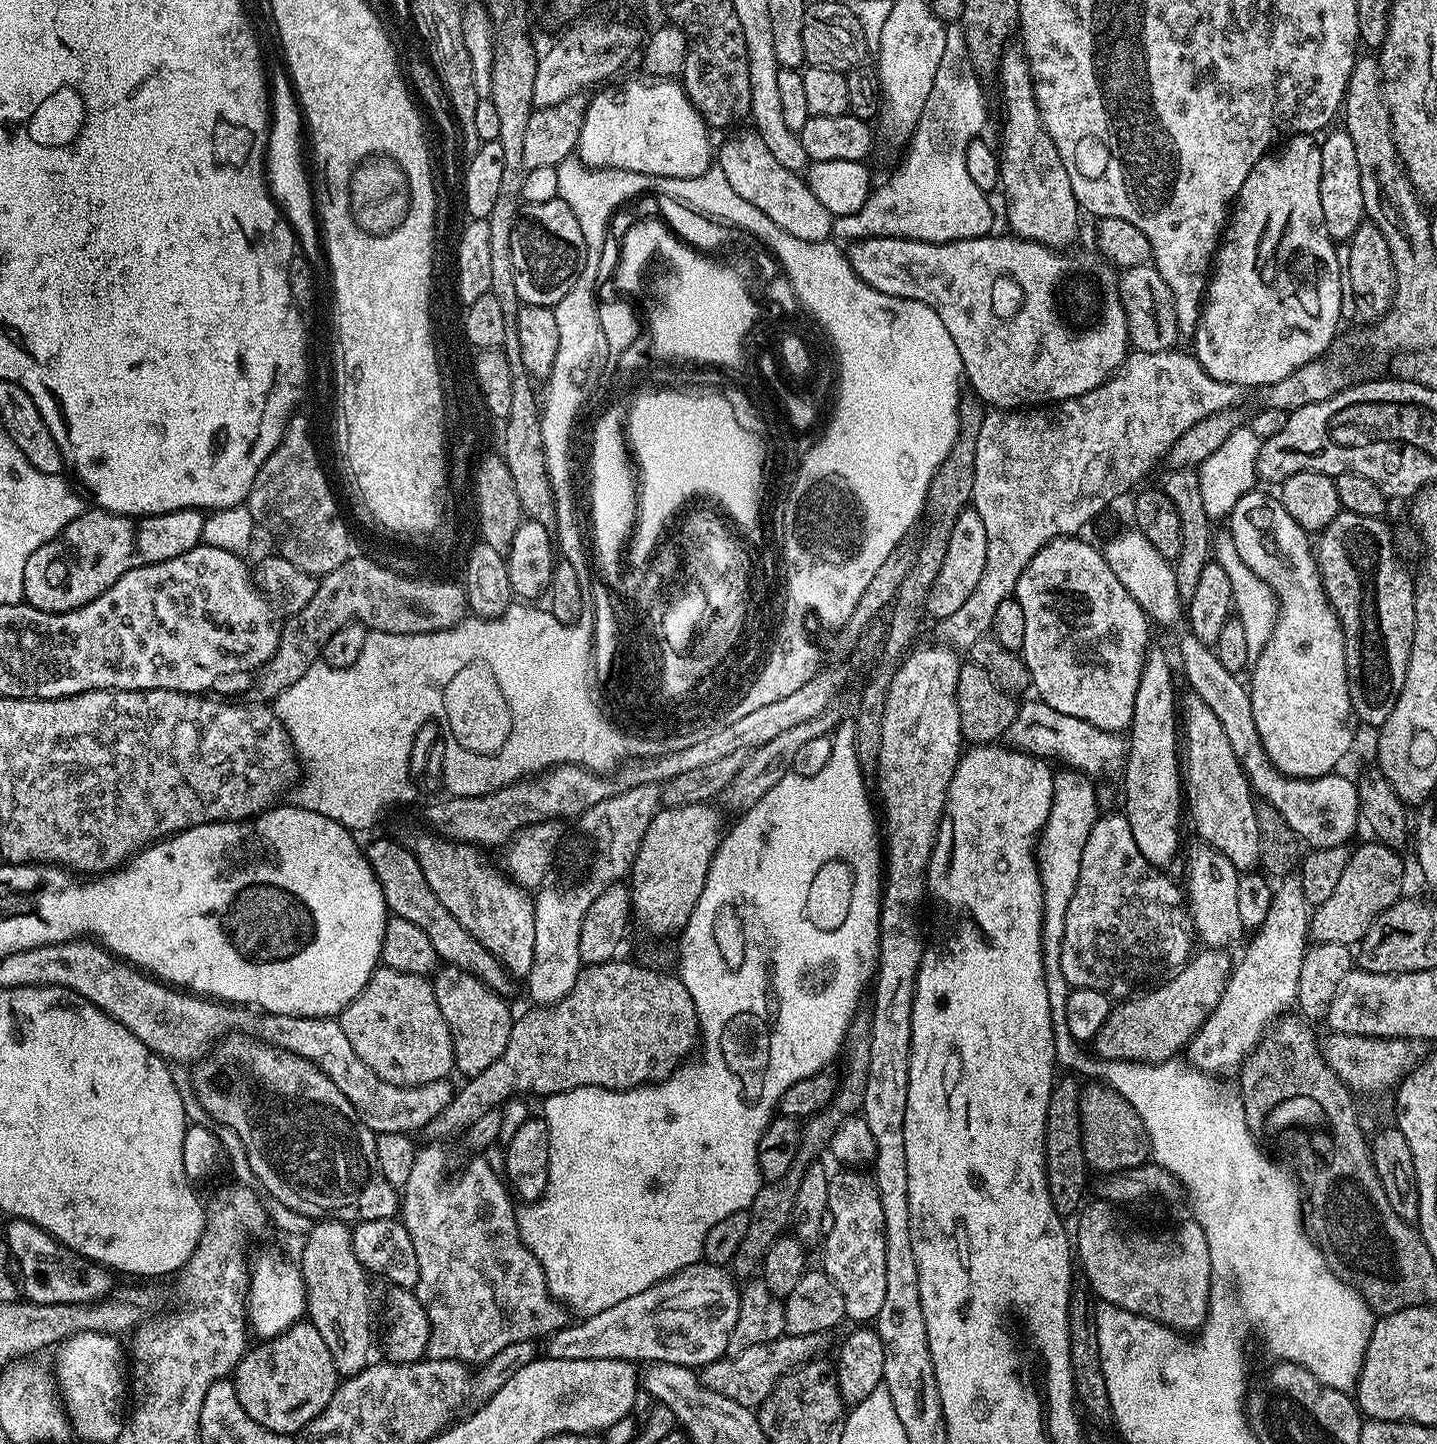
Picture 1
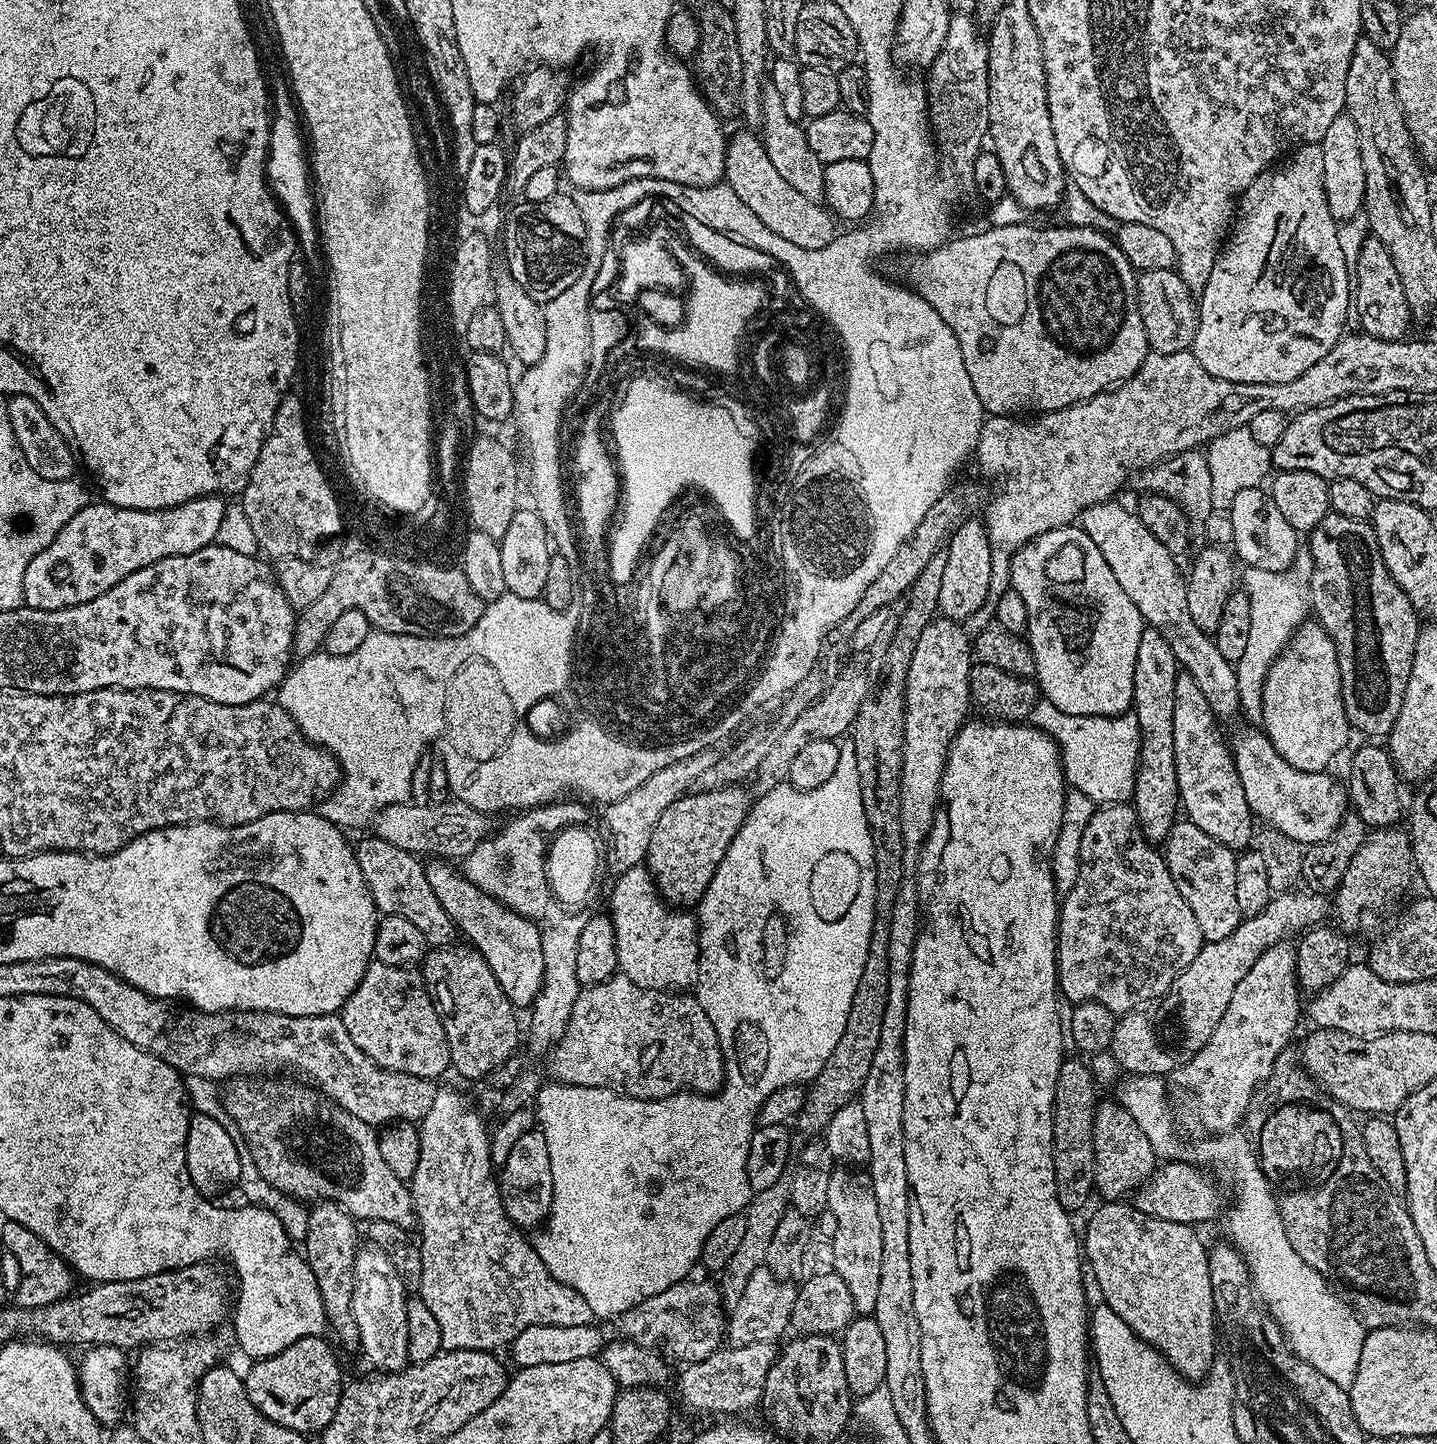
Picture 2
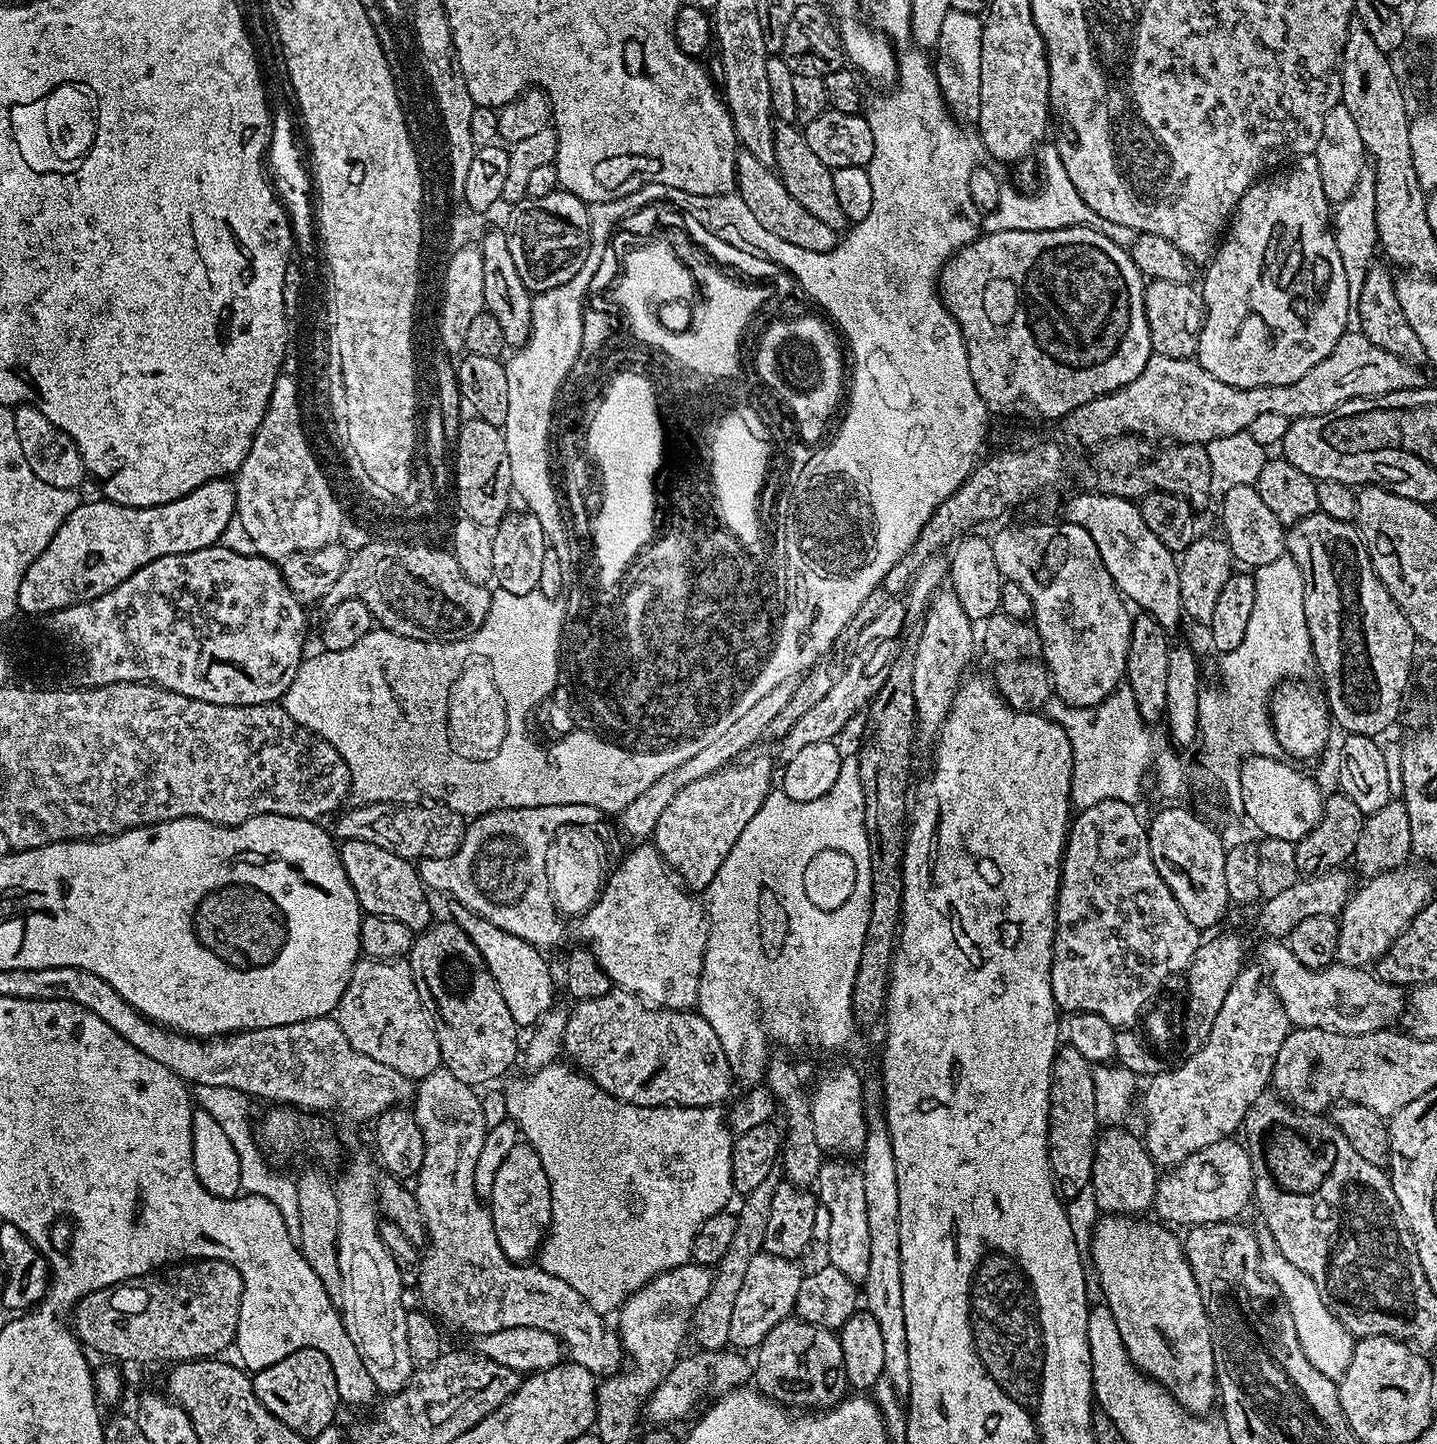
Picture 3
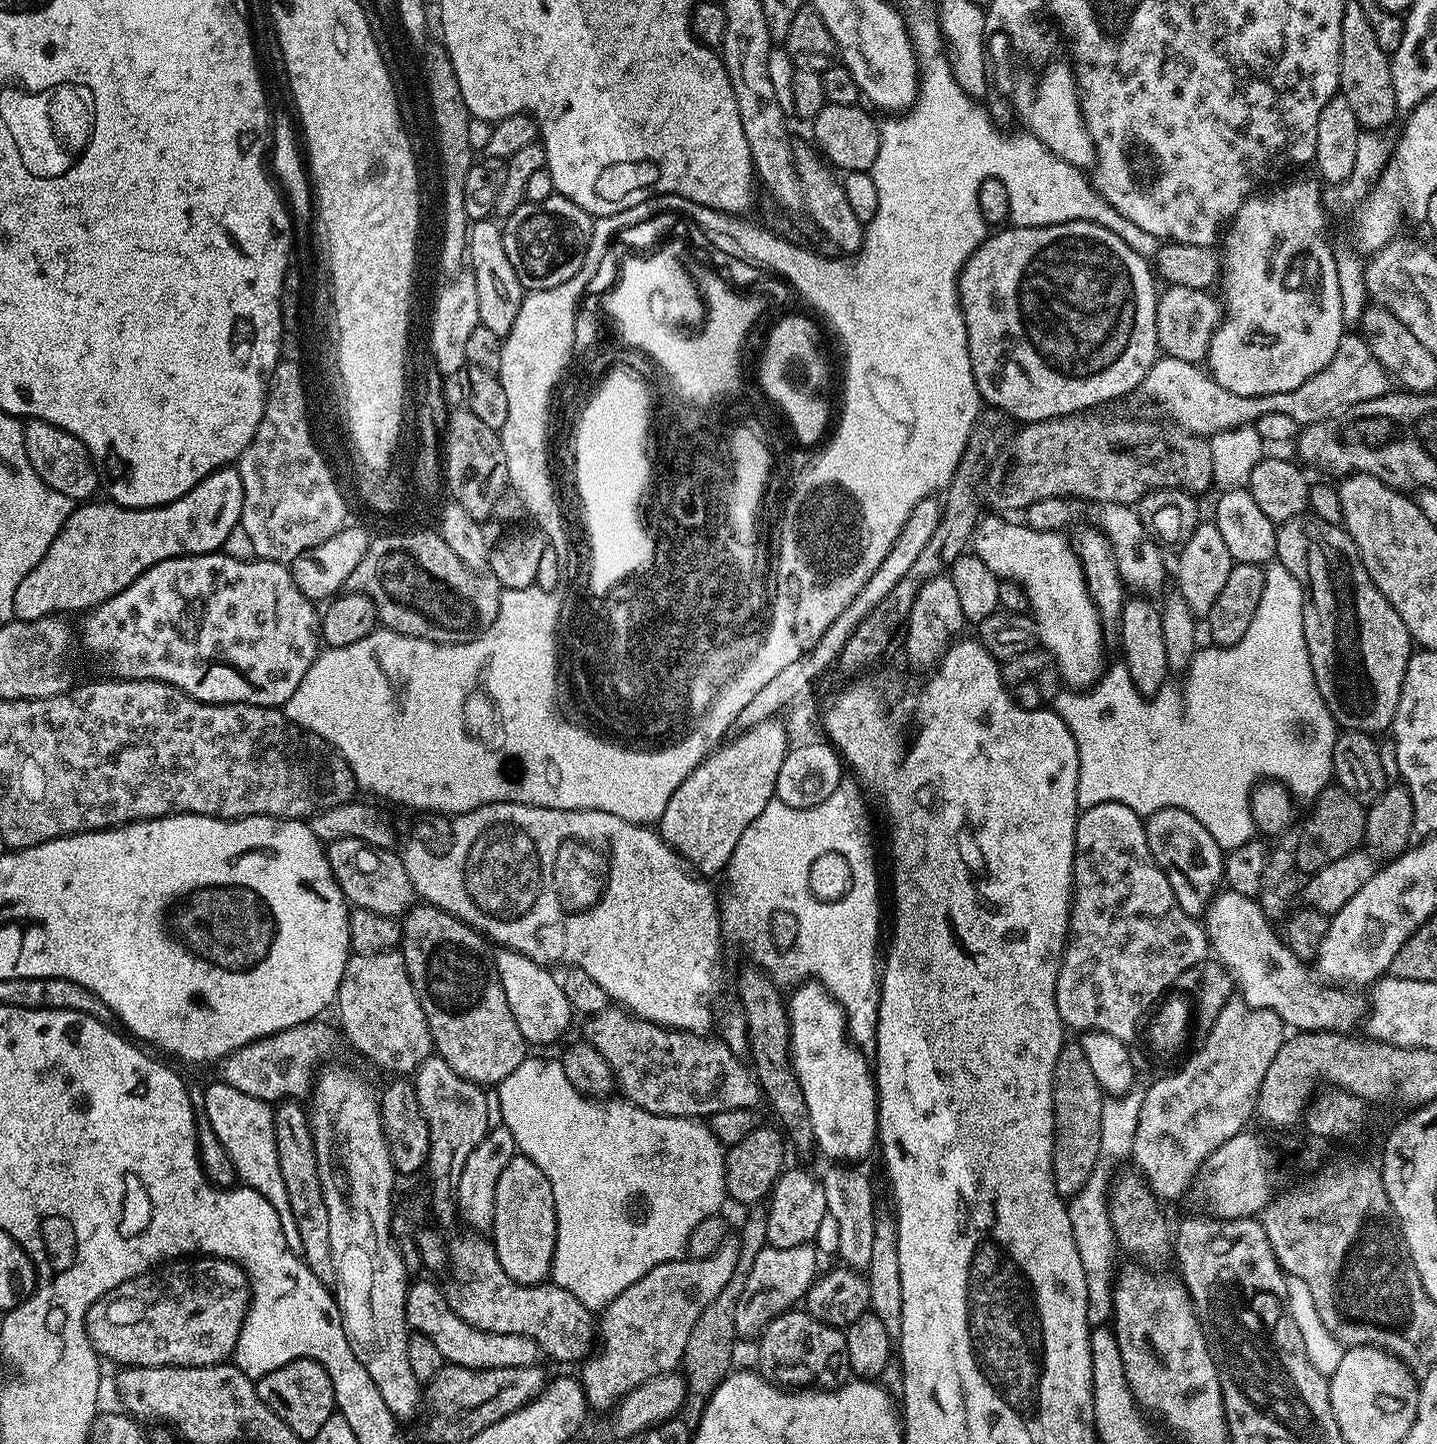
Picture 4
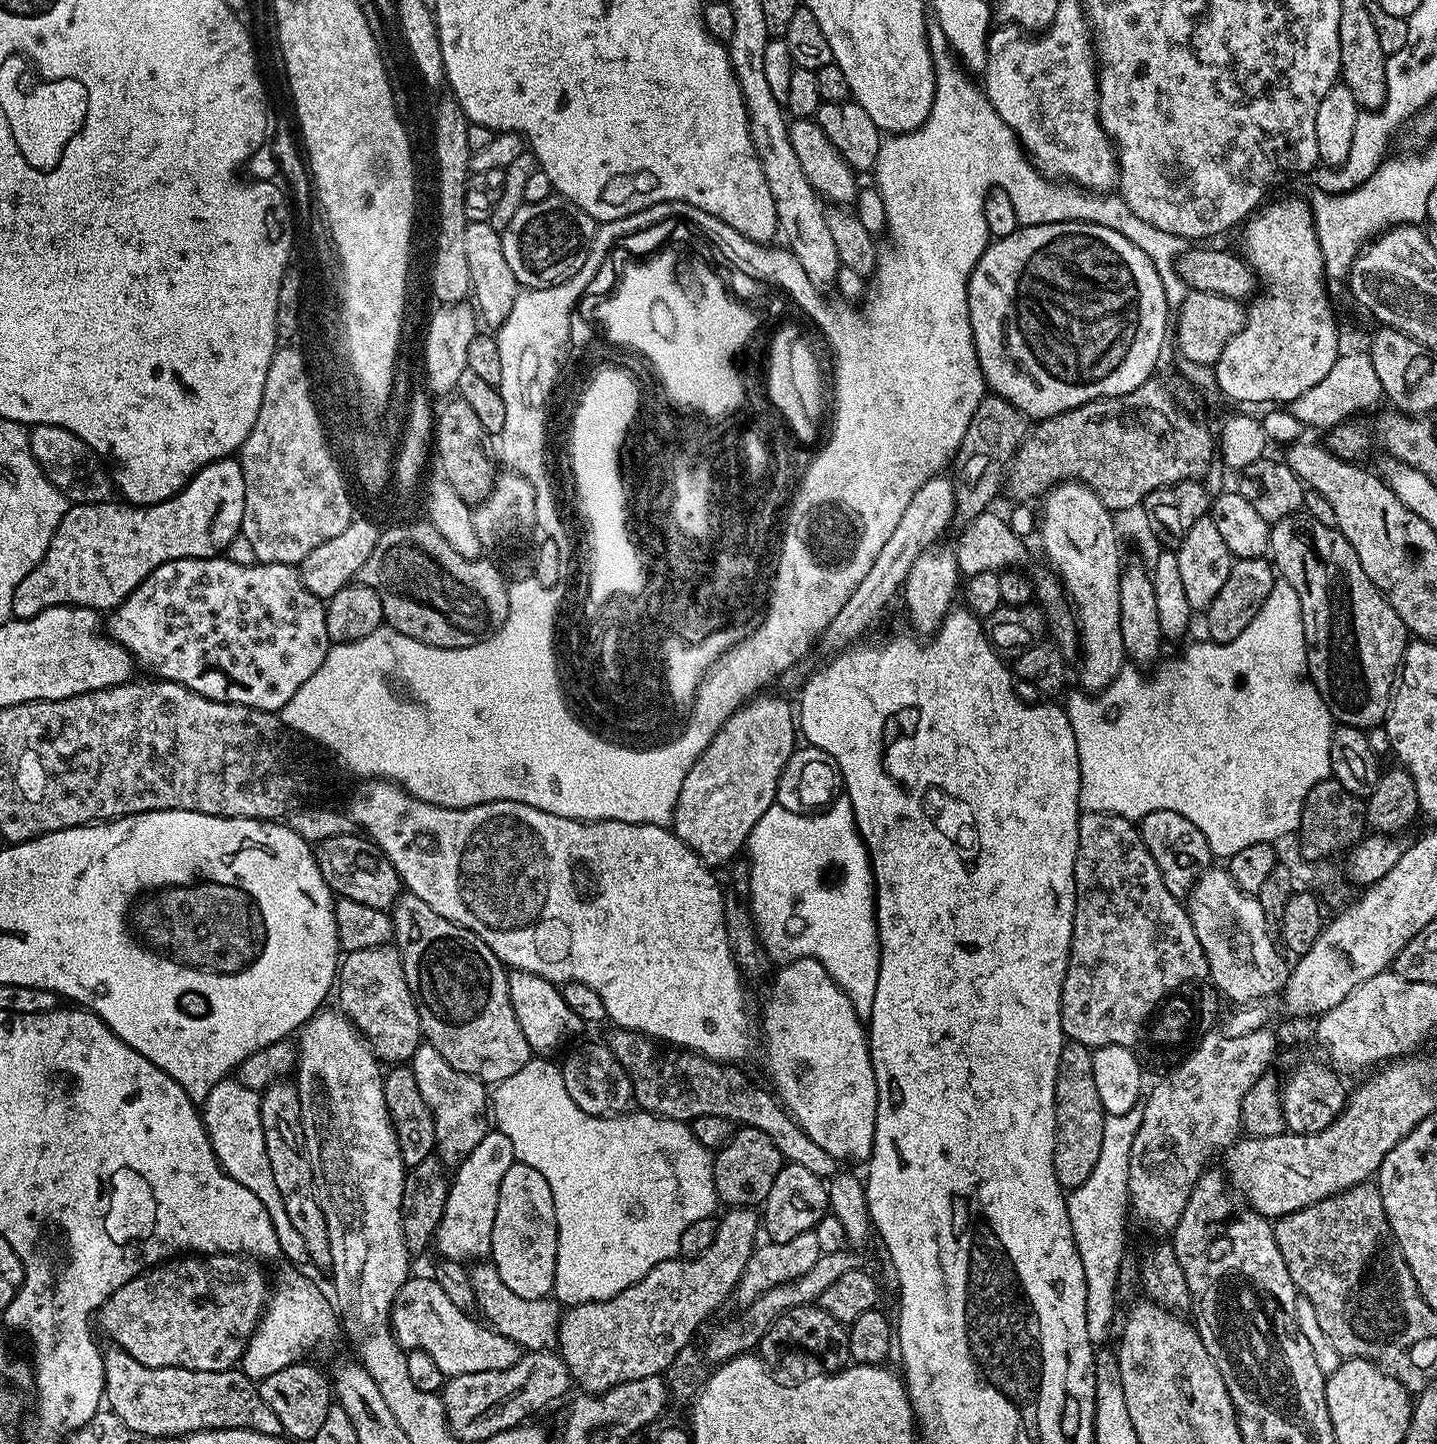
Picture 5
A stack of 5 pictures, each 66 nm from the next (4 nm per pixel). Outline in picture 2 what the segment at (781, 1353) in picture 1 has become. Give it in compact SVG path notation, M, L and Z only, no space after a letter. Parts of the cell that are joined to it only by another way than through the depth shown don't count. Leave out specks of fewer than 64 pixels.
M770 1340L737 1348L724 1346L710 1354L710 1358L687 1365L680 1376L681 1402L696 1412L744 1412L747 1408L755 1409L764 1393L766 1374L770 1374L770 1366L774 1366L776 1361L776 1347Z

